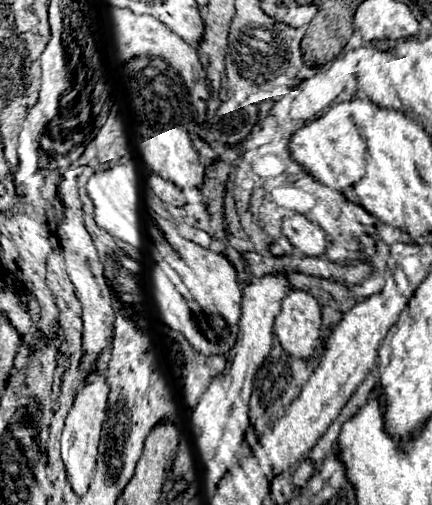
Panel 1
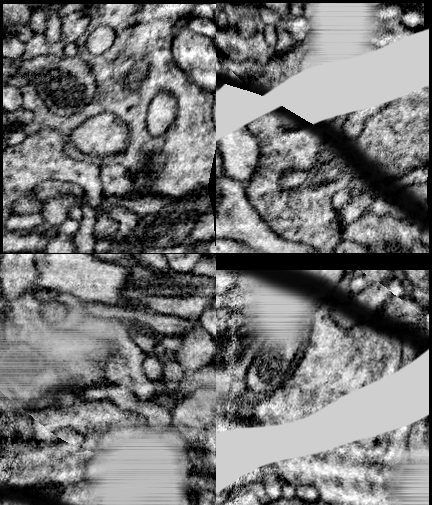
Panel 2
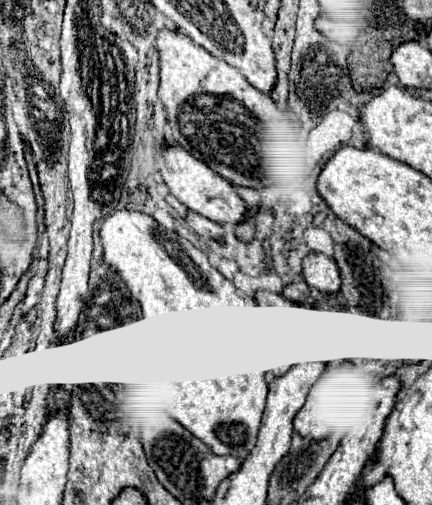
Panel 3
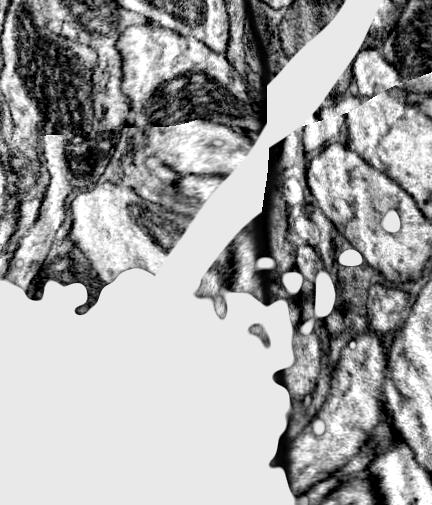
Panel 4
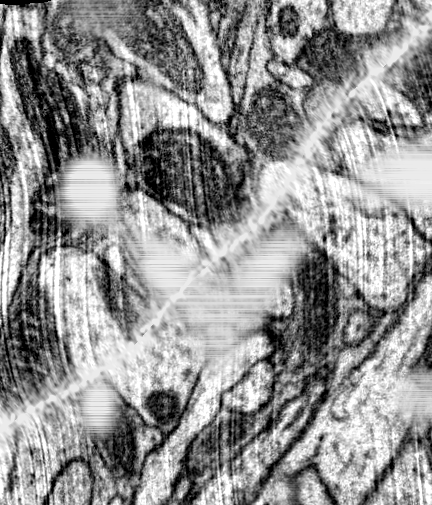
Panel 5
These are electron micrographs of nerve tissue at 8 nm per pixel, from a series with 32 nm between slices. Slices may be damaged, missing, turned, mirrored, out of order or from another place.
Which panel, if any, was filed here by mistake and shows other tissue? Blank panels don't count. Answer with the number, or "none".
2

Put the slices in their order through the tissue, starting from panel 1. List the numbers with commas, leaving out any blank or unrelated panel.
1, 4, 3, 5

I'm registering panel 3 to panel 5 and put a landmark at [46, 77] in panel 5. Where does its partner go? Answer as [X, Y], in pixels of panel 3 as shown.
[103, 34]

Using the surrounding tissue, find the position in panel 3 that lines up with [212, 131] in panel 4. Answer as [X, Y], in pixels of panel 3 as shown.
[202, 171]

